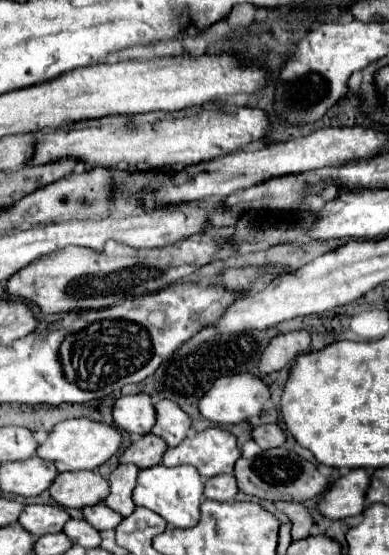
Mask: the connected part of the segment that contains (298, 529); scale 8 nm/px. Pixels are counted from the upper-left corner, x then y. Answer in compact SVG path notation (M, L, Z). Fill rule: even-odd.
M283 501L283 503L275 503L277 509L281 509L291 521L293 521L293 529L291 529L291 535L293 539L305 539L309 537L311 533L311 527L315 525L311 513L307 511L305 505L301 503L293 503L293 501Z

